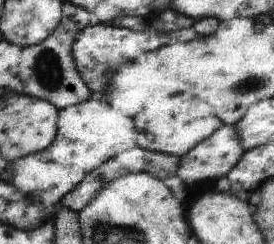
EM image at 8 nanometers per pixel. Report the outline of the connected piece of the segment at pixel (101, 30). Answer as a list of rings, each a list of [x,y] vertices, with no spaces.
[[[99,23],[94,26],[88,25],[82,33],[78,33],[73,46],[73,55],[82,81],[89,87],[93,96],[100,97],[110,93],[113,75],[116,71],[141,53],[149,52],[150,49],[158,49],[168,43],[189,42],[198,35],[192,28],[182,28],[173,32],[157,32],[154,29],[148,31],[148,29],[134,31]]]

